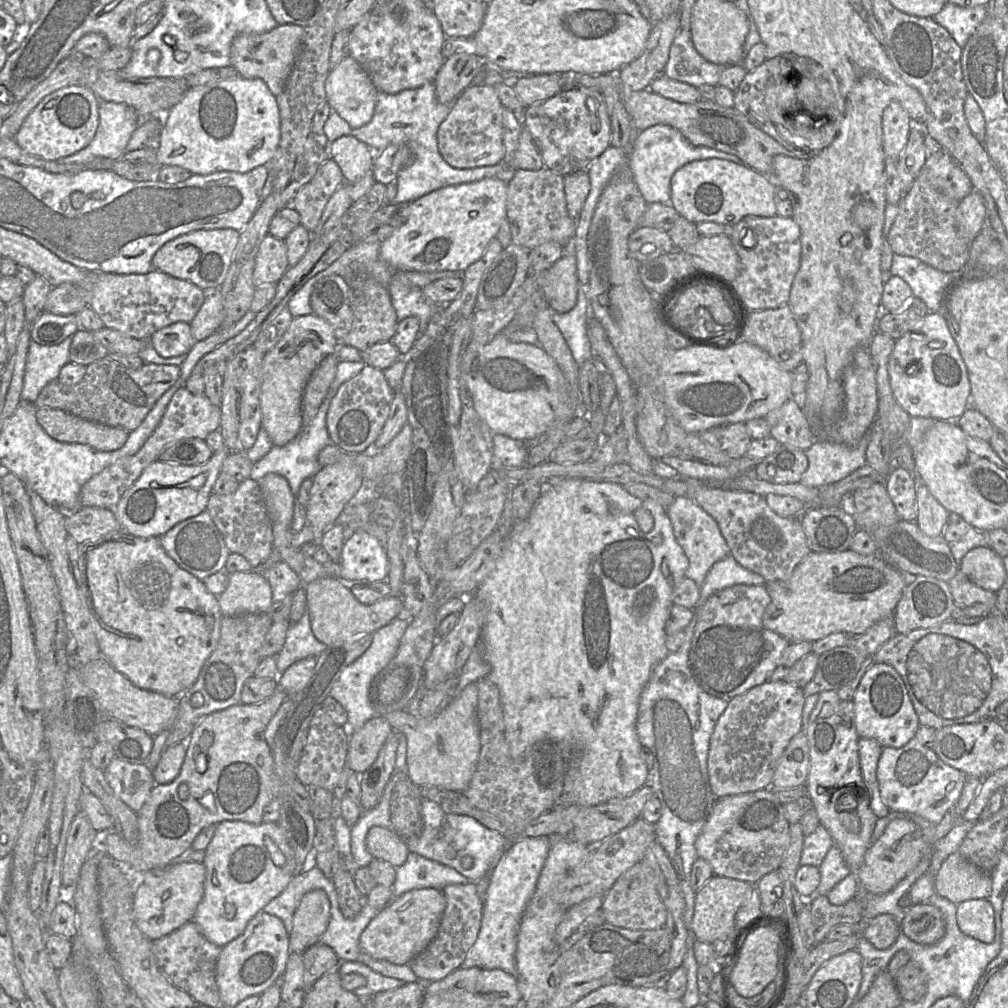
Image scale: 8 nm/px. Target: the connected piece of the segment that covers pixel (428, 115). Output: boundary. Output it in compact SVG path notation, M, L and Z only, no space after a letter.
M433 83L403 90L397 94L378 92L374 115L369 123L353 128L337 112L331 110L324 124L324 132L329 144L341 136L350 135L367 144L374 152L382 152L390 144L406 144L411 149L414 160L398 172L397 194L390 204L410 203L440 188L495 177L506 167L502 162L492 166L454 168L443 159L438 148L437 133L453 104L454 102L442 104L437 100Z

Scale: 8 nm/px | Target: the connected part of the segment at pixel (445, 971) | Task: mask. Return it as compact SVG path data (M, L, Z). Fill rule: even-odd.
M474 882L449 884L441 892L445 897L446 906L437 934L409 963L413 973L428 982L441 980L460 967L478 937L483 916L484 901L478 895Z

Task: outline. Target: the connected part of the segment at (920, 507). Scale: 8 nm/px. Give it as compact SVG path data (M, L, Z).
M917 480L915 524L918 528L929 537L942 536L948 513L927 487Z

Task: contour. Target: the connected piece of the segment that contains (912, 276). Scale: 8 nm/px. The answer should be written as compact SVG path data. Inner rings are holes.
M894 253L892 264L887 275L899 276L902 278L911 288L913 296L921 299L929 312L940 312L944 291L955 274L953 272L938 270L921 262L915 257Z

